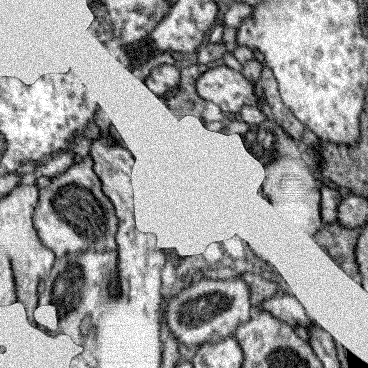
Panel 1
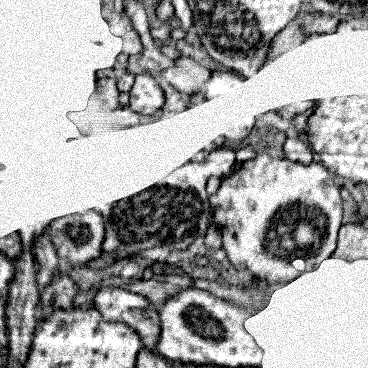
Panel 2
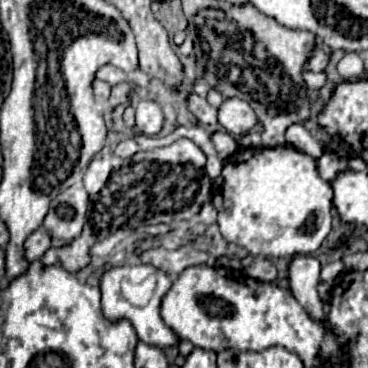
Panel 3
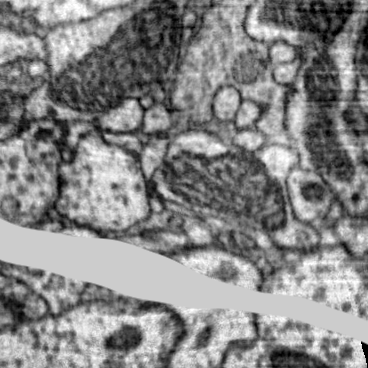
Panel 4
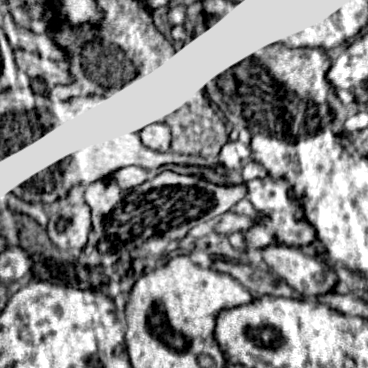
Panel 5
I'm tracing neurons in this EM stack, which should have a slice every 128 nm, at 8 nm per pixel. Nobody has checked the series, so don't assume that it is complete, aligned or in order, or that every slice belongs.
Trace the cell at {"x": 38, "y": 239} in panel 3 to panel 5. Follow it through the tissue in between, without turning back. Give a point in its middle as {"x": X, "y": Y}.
{"x": 13, "y": 263}

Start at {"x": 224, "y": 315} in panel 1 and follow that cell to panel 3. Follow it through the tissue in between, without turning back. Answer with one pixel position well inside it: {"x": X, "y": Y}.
{"x": 218, "y": 309}

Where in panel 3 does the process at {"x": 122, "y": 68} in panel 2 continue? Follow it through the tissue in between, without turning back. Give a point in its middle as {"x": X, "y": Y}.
{"x": 113, "y": 76}

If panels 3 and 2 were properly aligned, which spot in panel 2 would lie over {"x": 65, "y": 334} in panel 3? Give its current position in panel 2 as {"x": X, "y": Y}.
{"x": 72, "y": 355}

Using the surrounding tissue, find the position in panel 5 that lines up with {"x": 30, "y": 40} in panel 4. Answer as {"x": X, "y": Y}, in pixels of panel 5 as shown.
{"x": 354, "y": 68}

